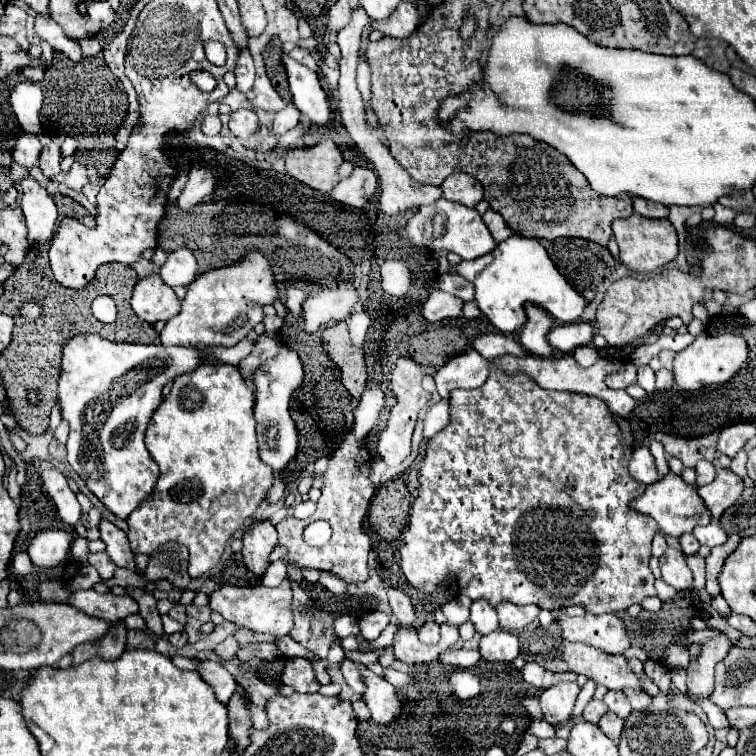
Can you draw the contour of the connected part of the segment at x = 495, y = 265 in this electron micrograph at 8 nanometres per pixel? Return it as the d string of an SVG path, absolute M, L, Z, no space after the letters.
M512 235L510 239L498 243L498 247L474 261L462 261L458 265L450 265L452 273L468 279L476 289L476 303L480 311L490 319L490 323L502 333L520 331L526 323L524 303L532 301L540 305L554 319L572 323L578 321L586 299L566 281L566 277L556 269L552 259L548 257L542 243L536 239L526 239L520 235Z

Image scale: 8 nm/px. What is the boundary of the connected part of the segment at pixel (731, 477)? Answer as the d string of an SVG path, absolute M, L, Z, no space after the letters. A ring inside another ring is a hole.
M718 467L716 479L704 487L698 487L700 497L704 499L706 507L712 513L714 521L720 521L724 511L736 503L736 499L742 495L744 483L738 475L734 475L730 469Z

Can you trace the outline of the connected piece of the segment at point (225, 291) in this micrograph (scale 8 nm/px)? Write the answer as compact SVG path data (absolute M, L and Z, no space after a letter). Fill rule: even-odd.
M250 251L240 263L202 273L188 285L182 309L176 317L166 321L162 329L162 345L206 345L206 347L234 347L258 325L264 317L262 305L274 303L278 289L272 281L272 269L264 255Z

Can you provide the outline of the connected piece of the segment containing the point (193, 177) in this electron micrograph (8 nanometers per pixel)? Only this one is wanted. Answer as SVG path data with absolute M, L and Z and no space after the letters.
M198 167L190 171L190 179L178 197L178 205L182 209L190 209L198 205L208 193L212 193L216 187L216 171L212 167Z

